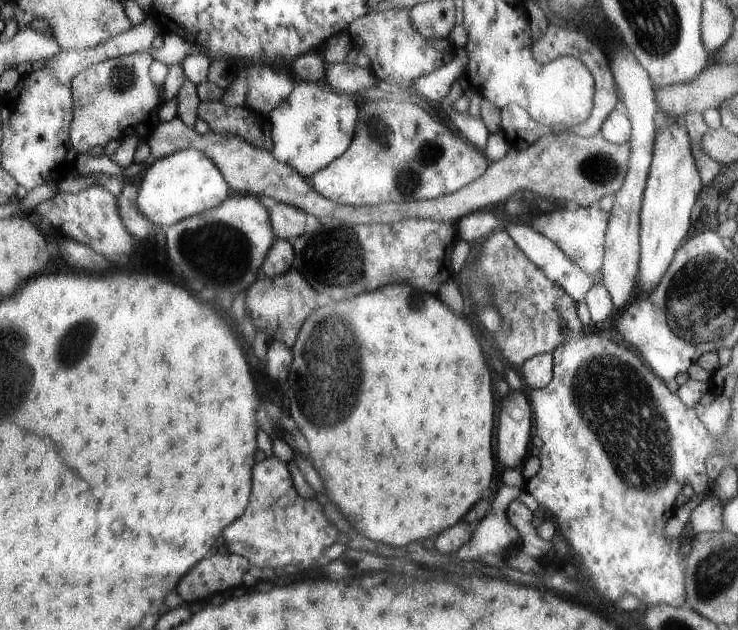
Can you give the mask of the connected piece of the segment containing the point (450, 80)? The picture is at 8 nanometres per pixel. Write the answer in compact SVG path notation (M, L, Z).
M457 48L457 54L455 58L451 60L451 64L427 74L427 76L421 76L421 78L415 78L411 82L411 88L413 92L419 92L423 94L425 98L429 100L435 100L435 102L441 102L445 96L449 96L453 84L467 74L467 62L469 62L469 54L465 48Z

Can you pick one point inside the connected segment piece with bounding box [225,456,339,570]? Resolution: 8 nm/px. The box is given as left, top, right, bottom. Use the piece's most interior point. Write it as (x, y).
(279, 527)

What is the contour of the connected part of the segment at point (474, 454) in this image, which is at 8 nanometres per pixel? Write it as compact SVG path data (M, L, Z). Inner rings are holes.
M389 284L385 288L377 288L373 292L363 292L361 296L329 302L319 308L305 324L299 334L299 340L293 348L295 362L291 364L289 374L289 398L291 398L291 416L295 418L297 428L309 442L309 450L313 454L315 466L325 478L331 500L343 510L345 516L371 540L379 540L391 546L407 546L415 540L433 538L449 526L455 526L467 512L483 498L487 488L495 478L495 452L493 452L493 434L497 426L497 404L495 404L495 372L487 364L481 342L473 330L473 326L455 312L449 304L445 304L439 296L431 292L423 292L413 284Z

